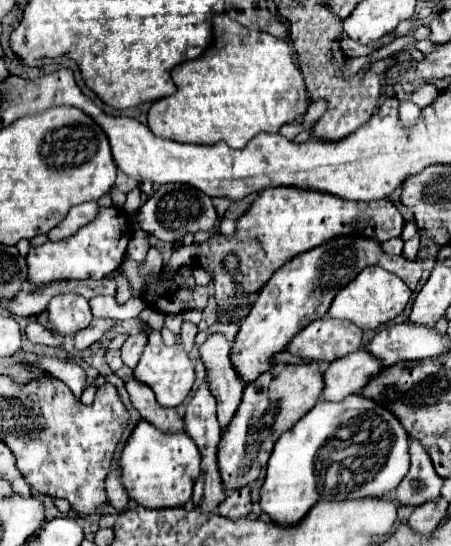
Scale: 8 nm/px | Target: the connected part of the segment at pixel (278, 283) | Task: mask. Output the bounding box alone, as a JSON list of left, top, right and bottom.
[231,236,423,382]

